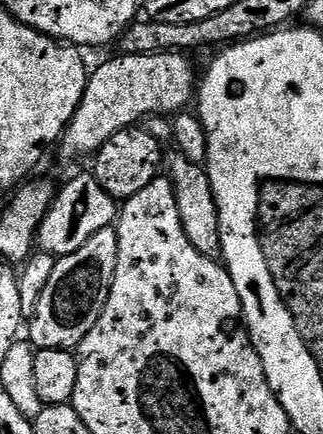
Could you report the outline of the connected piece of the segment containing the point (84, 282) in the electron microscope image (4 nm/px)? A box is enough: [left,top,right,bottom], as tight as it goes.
[29,225,117,351]

